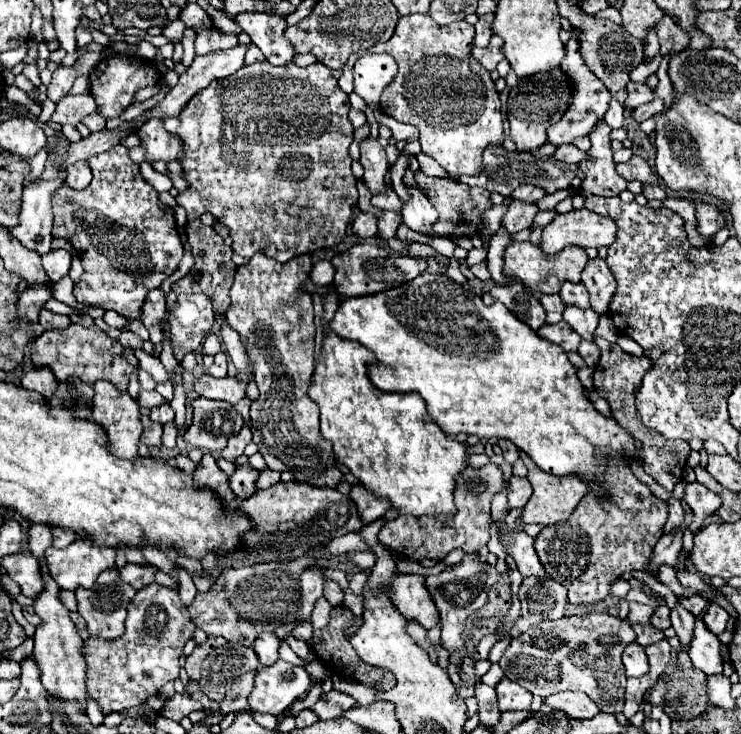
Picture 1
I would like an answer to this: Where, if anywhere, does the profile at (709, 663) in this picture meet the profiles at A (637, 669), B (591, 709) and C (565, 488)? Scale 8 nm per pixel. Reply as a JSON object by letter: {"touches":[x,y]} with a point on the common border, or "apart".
{"A":"apart","B":"apart","C":"apart"}

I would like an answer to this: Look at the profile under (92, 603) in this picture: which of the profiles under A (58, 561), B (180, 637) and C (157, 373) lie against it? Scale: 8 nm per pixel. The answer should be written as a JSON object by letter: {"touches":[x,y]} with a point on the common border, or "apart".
{"A":{"touches":[95,580]},"B":{"touches":[123,623]},"C":"apart"}

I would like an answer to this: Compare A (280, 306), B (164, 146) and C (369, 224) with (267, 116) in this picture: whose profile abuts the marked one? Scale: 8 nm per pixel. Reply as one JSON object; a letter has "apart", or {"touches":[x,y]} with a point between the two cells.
{"A":{"touches":[278,261]},"B":{"touches":[176,136]},"C":{"touches":[351,221]}}

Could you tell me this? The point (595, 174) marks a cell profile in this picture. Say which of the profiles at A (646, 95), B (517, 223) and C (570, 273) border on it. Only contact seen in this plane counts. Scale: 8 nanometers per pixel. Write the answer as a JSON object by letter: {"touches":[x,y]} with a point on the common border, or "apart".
{"A":"apart","B":"apart","C":"apart"}

